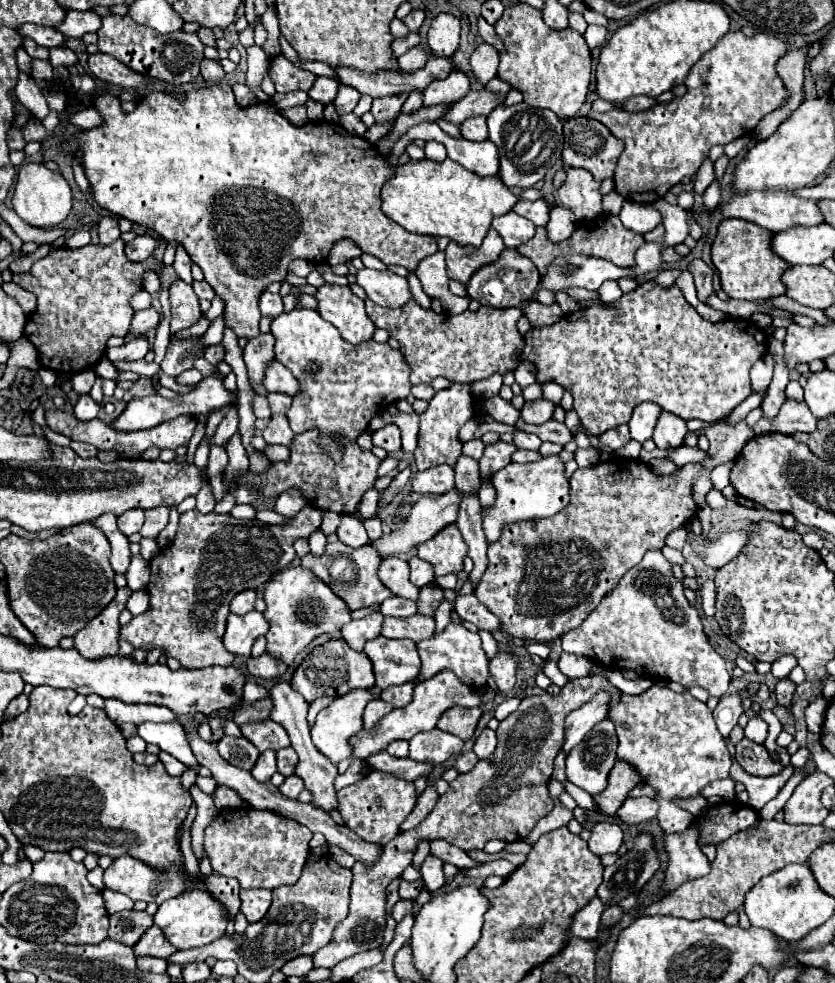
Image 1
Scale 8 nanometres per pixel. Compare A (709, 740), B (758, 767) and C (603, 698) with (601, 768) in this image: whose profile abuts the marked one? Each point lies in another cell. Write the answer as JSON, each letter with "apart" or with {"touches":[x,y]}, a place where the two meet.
{"A":{"touches":[615,734]},"B":"apart","C":{"touches":[595,724]}}

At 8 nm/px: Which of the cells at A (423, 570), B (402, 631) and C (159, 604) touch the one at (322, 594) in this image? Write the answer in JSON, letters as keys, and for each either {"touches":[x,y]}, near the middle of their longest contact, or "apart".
{"A":"apart","B":"apart","C":{"touches":[276,574]}}

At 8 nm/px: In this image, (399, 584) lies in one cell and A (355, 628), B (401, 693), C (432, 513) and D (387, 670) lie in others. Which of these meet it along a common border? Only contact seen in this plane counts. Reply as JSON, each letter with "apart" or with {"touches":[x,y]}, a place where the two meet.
{"A":"apart","B":"apart","C":{"touches":[393,555]},"D":"apart"}

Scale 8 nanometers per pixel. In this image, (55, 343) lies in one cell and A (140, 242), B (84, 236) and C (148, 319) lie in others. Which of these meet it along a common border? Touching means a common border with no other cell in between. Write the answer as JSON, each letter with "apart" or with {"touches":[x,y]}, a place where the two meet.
{"A":{"touches":[132,260]},"B":{"touches":[76,248]},"C":{"touches":[130,322]}}

